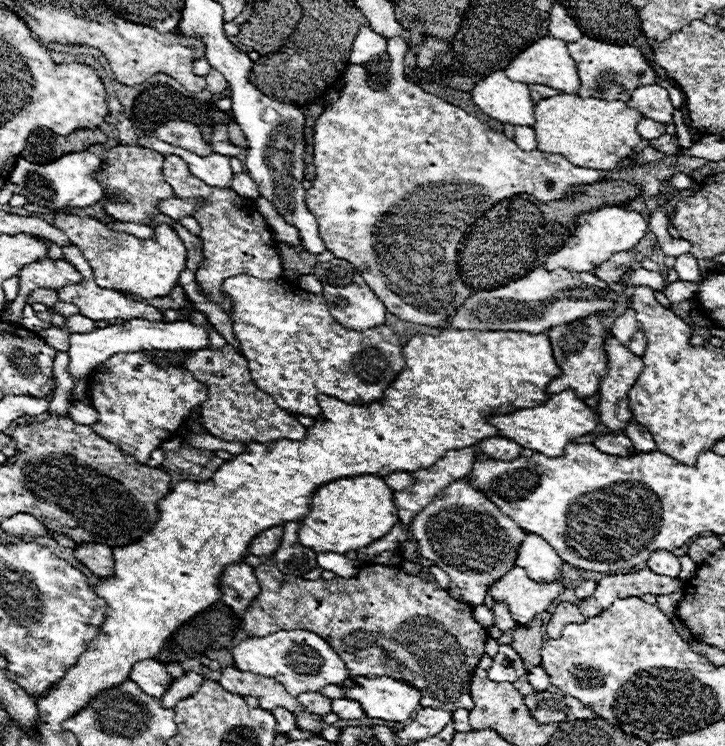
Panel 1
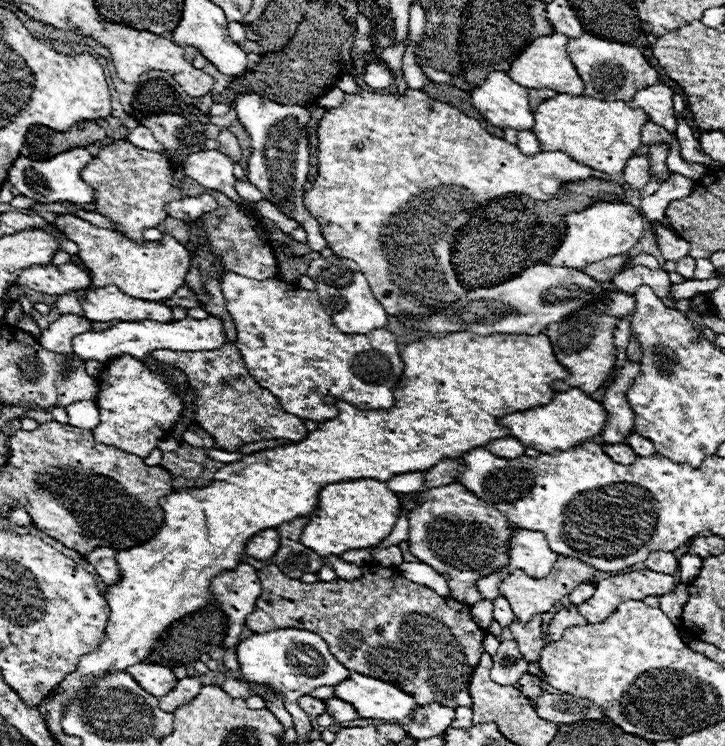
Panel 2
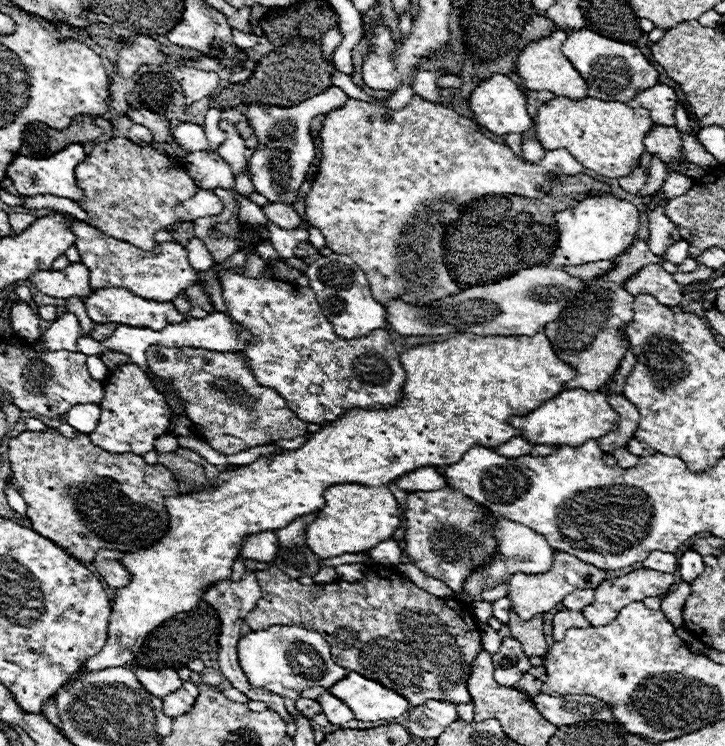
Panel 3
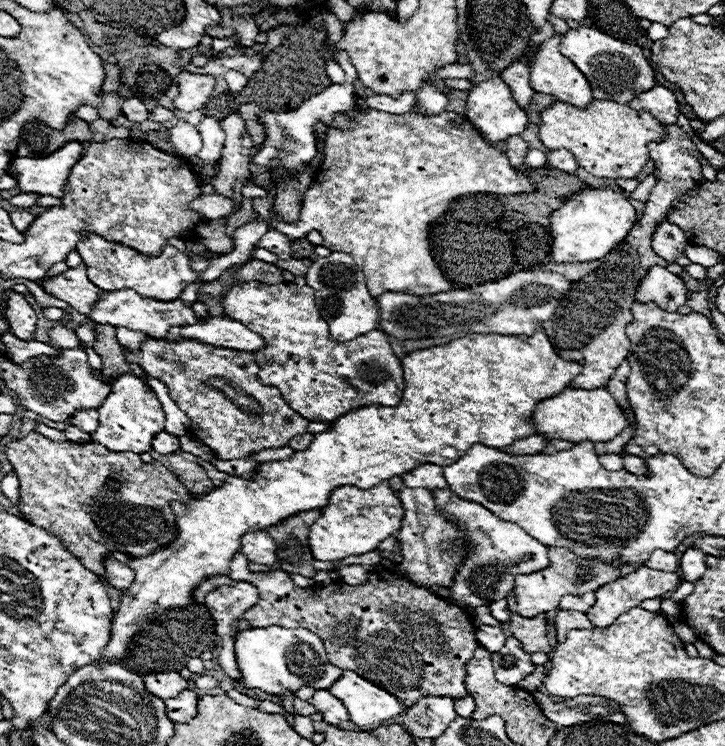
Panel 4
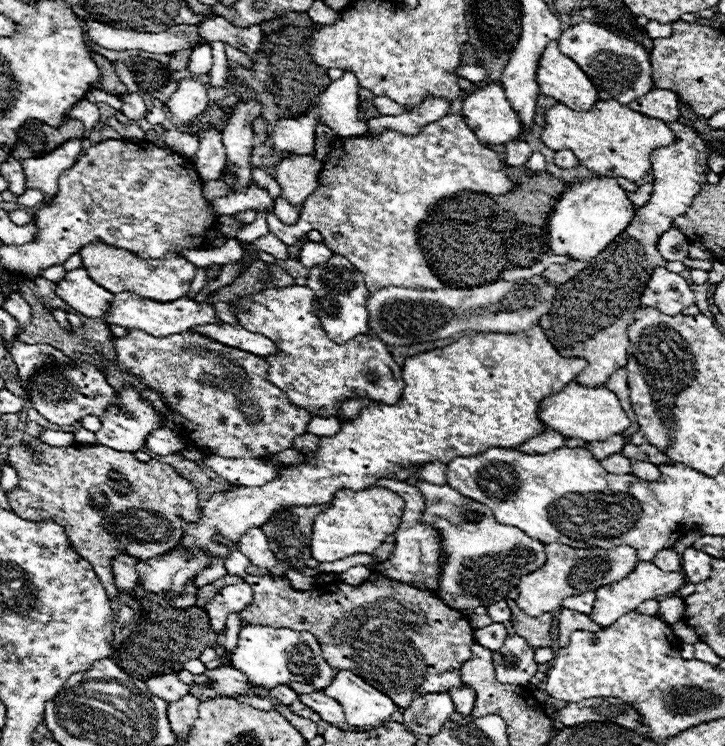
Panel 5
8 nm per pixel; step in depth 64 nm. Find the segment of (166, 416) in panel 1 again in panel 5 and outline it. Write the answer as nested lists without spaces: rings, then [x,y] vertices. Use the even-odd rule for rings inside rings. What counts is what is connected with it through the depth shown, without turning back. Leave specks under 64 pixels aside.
[[[126,384],[124,390],[118,392],[118,404],[108,406],[108,410],[100,416],[100,422],[102,422],[102,428],[98,432],[94,432],[96,442],[102,444],[102,446],[108,446],[112,450],[120,450],[120,452],[138,452],[138,450],[142,450],[148,434],[154,432],[156,428],[160,428],[160,424],[162,424],[162,420],[160,420],[158,412],[154,410],[152,402],[144,400],[132,384]],[[124,412],[128,412],[130,416],[124,416]]]

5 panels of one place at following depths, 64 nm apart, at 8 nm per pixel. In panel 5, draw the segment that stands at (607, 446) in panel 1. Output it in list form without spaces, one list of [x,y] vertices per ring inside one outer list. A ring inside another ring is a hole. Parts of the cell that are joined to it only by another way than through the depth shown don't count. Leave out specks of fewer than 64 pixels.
[[[630,460],[630,466],[632,466],[632,474],[636,474],[638,478],[644,478],[644,480],[656,480],[660,474],[658,474],[658,468],[650,462],[644,462],[644,460]]]

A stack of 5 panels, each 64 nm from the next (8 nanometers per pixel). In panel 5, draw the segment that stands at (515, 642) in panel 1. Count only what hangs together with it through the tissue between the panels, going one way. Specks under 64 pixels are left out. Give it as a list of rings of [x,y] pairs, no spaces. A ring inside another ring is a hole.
[[[512,590],[506,596],[506,602],[512,610],[512,628],[518,636],[522,636],[526,640],[526,644],[530,648],[550,648],[552,640],[550,640],[550,626],[552,626],[552,614],[544,614],[538,618],[532,616],[524,616],[524,612],[520,612],[520,608],[516,606],[516,590]]]

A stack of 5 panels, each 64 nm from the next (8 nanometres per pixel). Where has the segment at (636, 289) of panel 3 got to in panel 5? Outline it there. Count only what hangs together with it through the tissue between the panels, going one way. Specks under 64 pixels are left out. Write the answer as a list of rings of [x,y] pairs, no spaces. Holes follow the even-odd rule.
[[[658,266],[652,270],[648,288],[640,296],[640,304],[658,308],[668,316],[676,316],[686,306],[694,304],[694,292],[680,274],[668,272],[666,268]]]

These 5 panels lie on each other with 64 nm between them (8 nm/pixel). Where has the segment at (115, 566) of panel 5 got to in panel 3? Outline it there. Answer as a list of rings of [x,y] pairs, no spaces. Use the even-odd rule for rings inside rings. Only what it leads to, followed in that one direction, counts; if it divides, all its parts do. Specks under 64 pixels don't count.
[[[100,550],[94,556],[94,566],[110,588],[122,588],[122,584],[130,582],[130,574],[120,564],[118,550]]]

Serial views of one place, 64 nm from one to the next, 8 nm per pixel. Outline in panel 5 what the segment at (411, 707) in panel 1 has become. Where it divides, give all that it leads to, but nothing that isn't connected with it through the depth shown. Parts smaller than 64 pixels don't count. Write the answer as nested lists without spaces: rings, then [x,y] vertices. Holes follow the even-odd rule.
[[[340,670],[324,692],[334,700],[340,700],[346,722],[352,726],[380,726],[398,710],[392,698],[366,684],[350,670]]]

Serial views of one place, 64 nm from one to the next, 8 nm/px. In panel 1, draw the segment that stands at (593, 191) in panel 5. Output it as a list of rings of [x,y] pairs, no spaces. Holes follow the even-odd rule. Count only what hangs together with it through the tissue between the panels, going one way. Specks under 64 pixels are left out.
[[[606,206],[596,212],[588,212],[584,216],[578,216],[578,228],[572,234],[572,238],[558,252],[548,254],[548,258],[544,260],[544,268],[548,272],[558,268],[570,272],[592,272],[596,266],[608,262],[614,254],[634,248],[644,234],[646,234],[646,220],[634,210],[622,206]]]

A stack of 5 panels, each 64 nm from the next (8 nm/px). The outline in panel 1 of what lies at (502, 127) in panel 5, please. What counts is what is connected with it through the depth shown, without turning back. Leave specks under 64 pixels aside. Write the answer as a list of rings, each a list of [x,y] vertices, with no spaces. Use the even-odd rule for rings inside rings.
[[[502,70],[488,74],[470,90],[472,102],[488,116],[514,126],[534,124],[534,104],[528,84],[510,80]]]

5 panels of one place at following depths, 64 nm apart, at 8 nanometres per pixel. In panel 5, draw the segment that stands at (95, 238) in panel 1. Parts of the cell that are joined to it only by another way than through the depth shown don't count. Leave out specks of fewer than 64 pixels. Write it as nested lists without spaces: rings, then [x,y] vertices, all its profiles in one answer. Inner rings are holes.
[[[94,242],[82,246],[78,254],[82,256],[88,276],[102,288],[108,288],[108,292],[112,294],[130,290],[140,292],[140,296],[148,296],[150,300],[176,300],[188,294],[188,288],[196,274],[196,266],[174,252],[168,252],[162,260],[144,260],[128,250],[112,248],[104,242]]]

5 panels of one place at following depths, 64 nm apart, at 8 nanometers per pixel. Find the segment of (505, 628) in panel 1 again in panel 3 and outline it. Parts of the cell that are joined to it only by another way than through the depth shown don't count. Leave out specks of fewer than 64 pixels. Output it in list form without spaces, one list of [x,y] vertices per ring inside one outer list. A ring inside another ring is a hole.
[[[500,598],[496,602],[492,602],[492,608],[494,608],[494,618],[500,620],[502,624],[508,624],[510,620],[510,600],[508,598]]]

